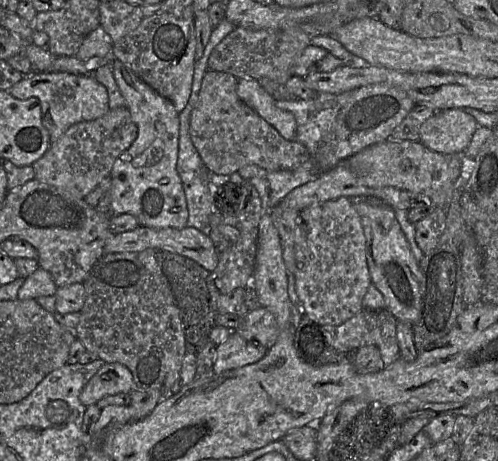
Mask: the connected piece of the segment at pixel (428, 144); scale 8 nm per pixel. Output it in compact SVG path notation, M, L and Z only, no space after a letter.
M464 109L436 111L421 125L419 142L431 151L446 156L459 156L470 145L478 126Z

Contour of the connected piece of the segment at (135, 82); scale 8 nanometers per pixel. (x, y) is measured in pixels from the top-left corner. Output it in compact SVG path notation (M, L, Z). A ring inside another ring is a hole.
M119 60L110 62L115 81L137 126L136 139L115 160L111 170L111 213L132 214L140 226L185 228L188 207L177 171L179 149L179 112L173 103L153 90Z

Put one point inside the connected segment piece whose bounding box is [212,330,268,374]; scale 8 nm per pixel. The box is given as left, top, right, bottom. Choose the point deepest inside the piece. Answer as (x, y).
(235, 352)

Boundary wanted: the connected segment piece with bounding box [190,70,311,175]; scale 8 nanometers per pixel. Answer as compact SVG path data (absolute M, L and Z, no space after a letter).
M207 70L191 112L191 139L209 171L232 174L251 164L267 171L295 170L310 160L311 155L303 144L285 139L238 97L237 85L238 79L230 73Z

